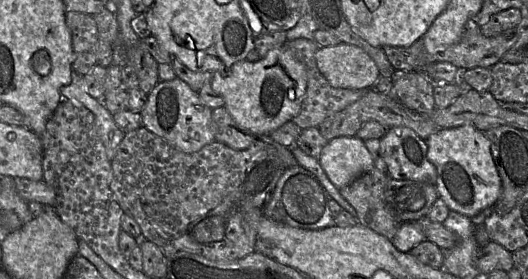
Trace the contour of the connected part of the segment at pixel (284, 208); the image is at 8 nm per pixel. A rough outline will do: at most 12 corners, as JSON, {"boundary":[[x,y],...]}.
{"boundary":[[289,147],[298,165],[280,176],[263,207],[269,219],[301,229],[335,224],[332,198],[355,209],[317,158]]}

